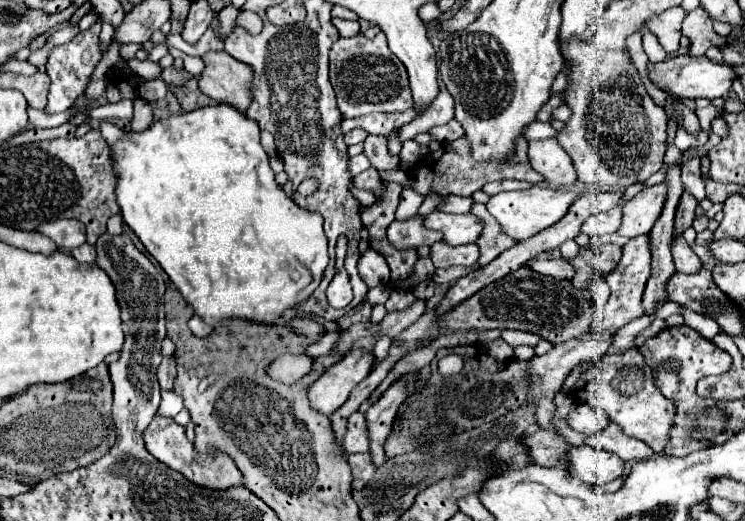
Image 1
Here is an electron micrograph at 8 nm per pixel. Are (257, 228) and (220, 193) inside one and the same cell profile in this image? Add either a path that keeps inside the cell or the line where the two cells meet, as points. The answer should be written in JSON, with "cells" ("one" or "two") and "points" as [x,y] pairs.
{"cells":"one","points":[[246,206]]}

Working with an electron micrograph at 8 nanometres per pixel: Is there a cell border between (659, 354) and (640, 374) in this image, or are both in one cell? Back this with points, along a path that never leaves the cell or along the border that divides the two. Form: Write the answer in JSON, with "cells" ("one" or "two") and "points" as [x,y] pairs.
{"cells":"two","points":[[637,347],[639,353],[646,359],[647,365],[652,369],[652,376],[657,389],[675,404],[675,416],[673,418]]}

